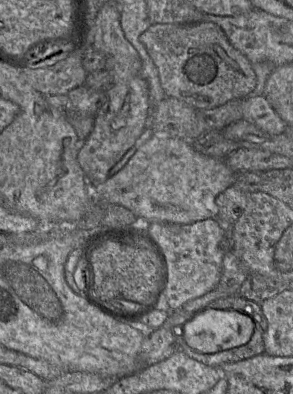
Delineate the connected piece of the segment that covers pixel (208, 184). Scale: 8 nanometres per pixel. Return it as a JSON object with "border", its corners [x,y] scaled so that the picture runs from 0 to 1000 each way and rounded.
{"border":[[[512,338],[502,343],[502,353],[478,368],[461,391],[444,401],[433,416],[396,442],[369,449],[352,464],[314,475],[314,495],[321,495],[334,508],[345,508],[369,518],[396,518],[420,523],[444,533],[468,553],[485,563],[549,563],[549,566],[584,566],[584,569],[652,569],[662,563],[703,558],[703,556],[737,556],[747,541],[747,525],[737,515],[737,503],[747,492],[761,490],[768,480],[795,470],[809,442],[792,434],[768,406],[724,401],[672,386],[652,358],[577,348],[570,343]]]}

